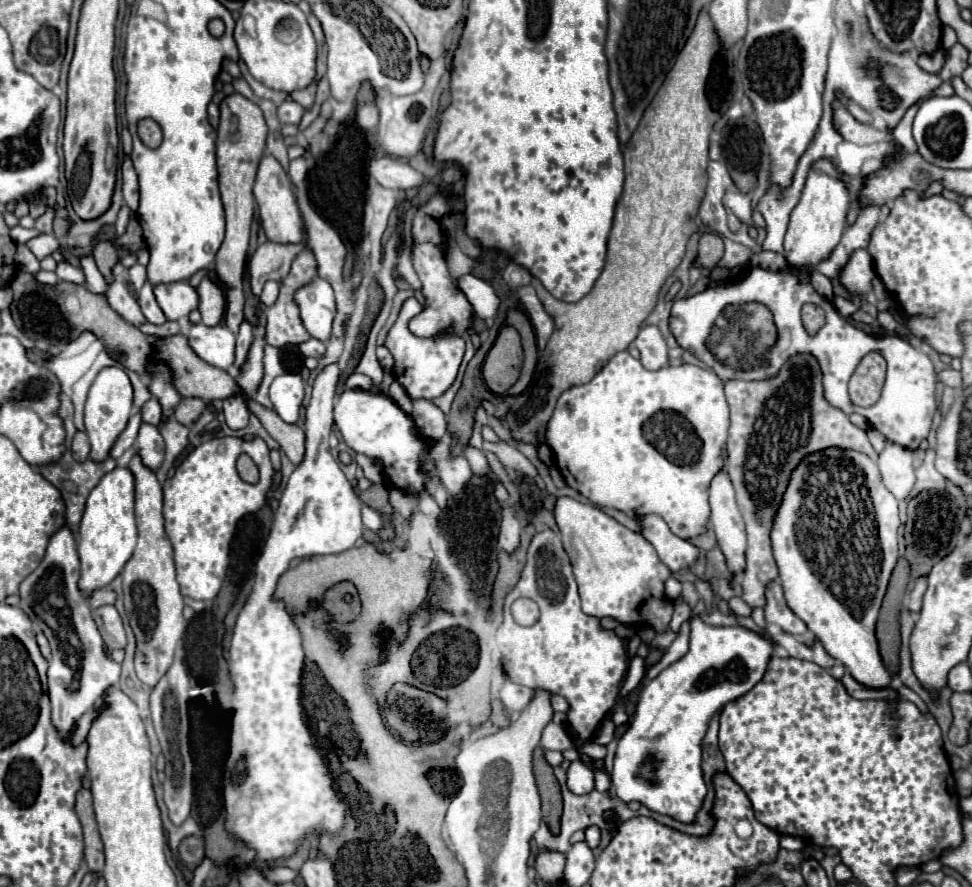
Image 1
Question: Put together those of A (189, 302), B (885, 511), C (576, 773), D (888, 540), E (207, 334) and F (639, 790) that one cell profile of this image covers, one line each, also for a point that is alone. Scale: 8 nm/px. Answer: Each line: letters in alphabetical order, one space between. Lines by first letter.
A
B D
C
E
F

